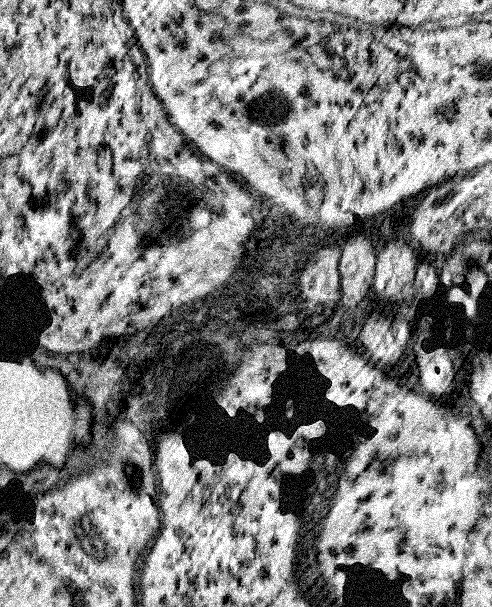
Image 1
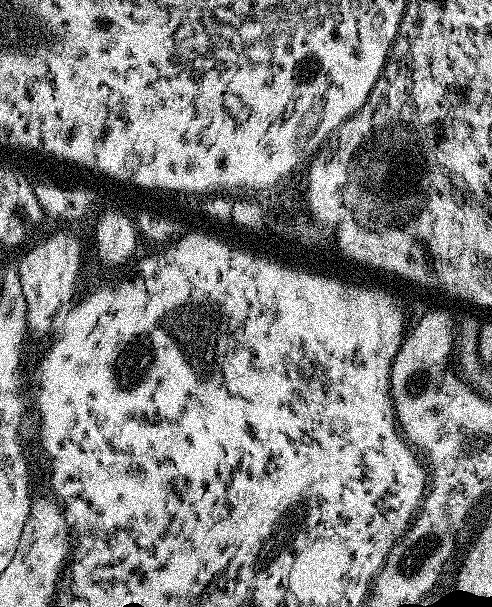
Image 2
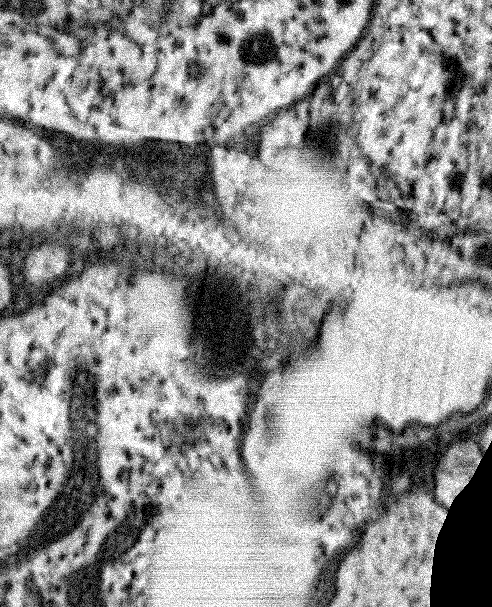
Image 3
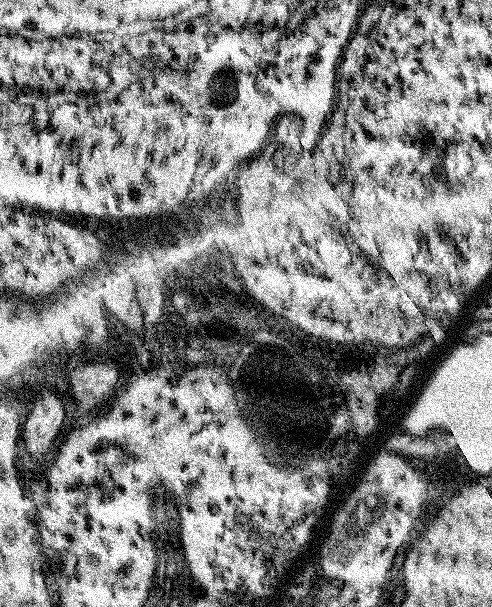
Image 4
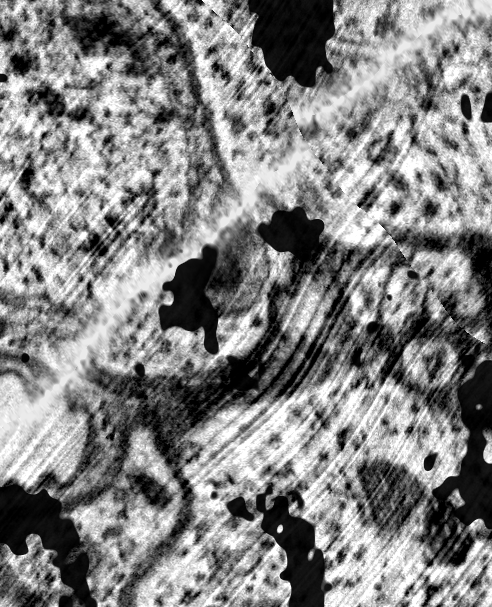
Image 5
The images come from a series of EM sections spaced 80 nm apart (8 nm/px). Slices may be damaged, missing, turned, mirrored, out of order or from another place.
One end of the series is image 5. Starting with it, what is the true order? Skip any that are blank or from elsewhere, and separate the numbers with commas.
5, 2, 1, 3, 4

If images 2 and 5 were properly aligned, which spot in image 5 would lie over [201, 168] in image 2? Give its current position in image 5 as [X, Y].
[425, 215]

